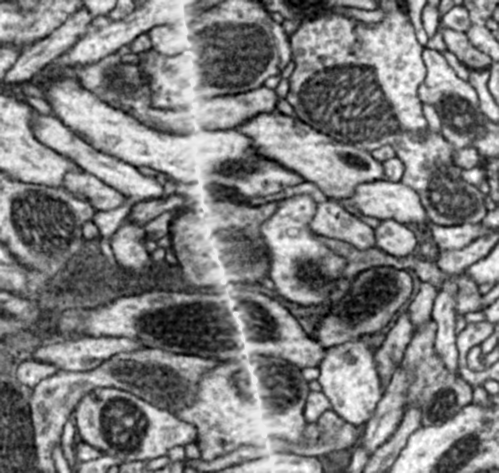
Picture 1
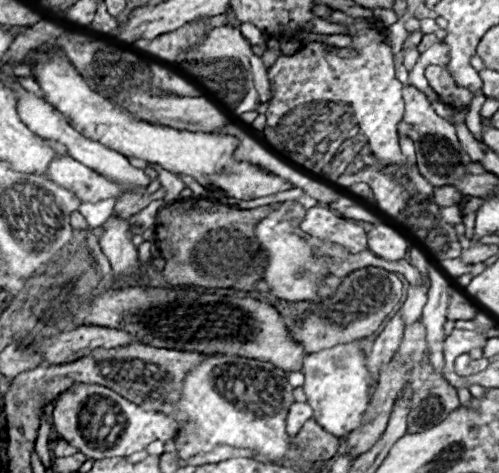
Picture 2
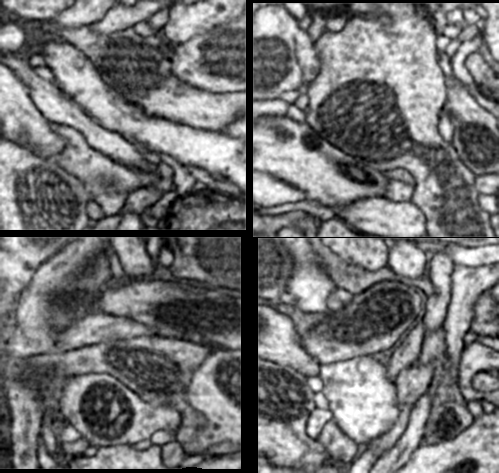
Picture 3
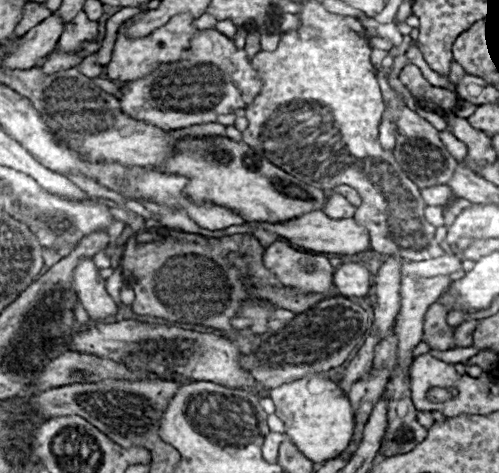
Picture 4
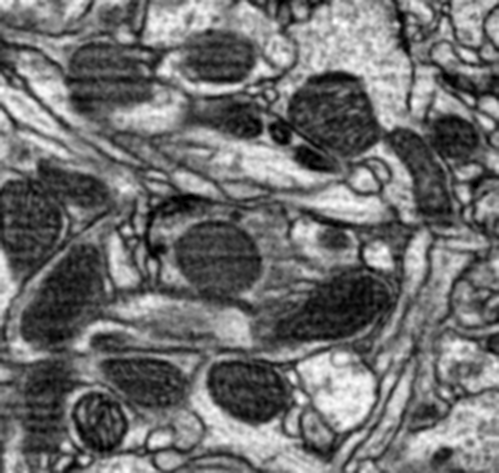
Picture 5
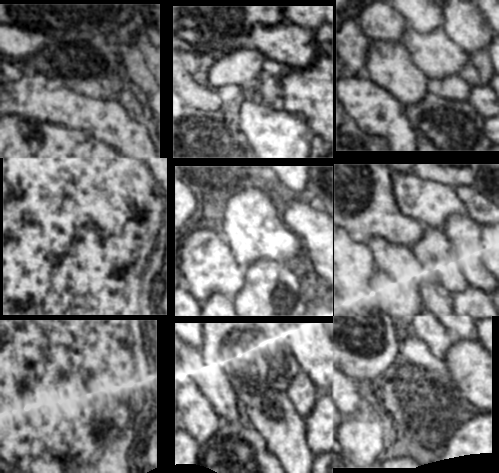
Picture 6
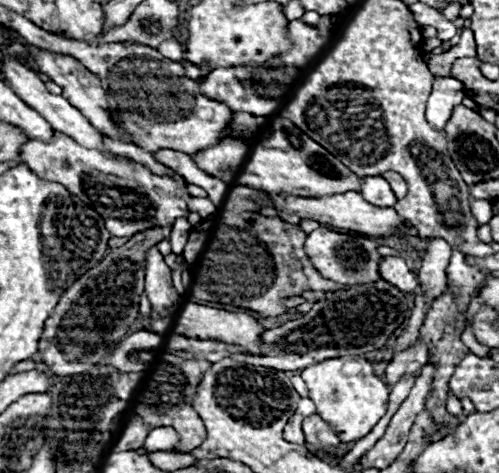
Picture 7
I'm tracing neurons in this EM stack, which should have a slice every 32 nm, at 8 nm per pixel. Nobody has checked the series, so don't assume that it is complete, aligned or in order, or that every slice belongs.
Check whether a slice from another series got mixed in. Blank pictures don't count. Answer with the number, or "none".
6

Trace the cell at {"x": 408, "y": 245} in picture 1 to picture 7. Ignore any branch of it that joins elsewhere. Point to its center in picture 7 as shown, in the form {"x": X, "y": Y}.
{"x": 396, "y": 270}

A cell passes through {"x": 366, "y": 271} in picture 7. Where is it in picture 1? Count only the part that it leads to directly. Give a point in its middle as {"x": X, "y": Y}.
{"x": 331, "y": 221}

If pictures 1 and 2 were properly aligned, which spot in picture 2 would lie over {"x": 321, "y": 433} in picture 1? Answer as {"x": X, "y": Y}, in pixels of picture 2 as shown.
{"x": 300, "y": 443}

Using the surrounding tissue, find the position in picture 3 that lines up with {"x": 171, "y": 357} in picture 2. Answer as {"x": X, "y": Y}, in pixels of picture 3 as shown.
{"x": 176, "y": 349}

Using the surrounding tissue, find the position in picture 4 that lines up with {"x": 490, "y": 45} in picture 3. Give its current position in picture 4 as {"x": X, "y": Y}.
{"x": 425, "y": 56}

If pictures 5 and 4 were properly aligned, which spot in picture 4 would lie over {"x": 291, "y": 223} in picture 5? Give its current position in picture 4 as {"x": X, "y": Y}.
{"x": 264, "y": 252}

